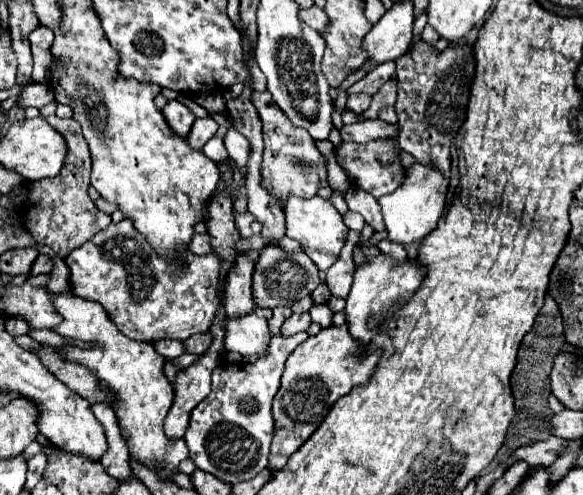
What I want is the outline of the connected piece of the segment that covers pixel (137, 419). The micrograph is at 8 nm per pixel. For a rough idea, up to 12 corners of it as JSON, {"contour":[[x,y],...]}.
{"contour":[[52,295],[62,347],[116,393],[114,413],[136,461],[162,479],[188,459],[162,423],[174,387],[154,343],[136,343],[98,303]]}

